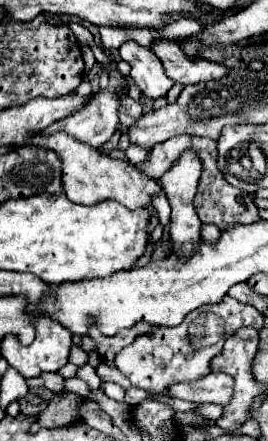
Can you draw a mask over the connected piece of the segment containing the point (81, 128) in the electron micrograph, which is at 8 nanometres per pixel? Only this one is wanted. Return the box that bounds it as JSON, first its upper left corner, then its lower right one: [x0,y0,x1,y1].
[40,69,126,147]

